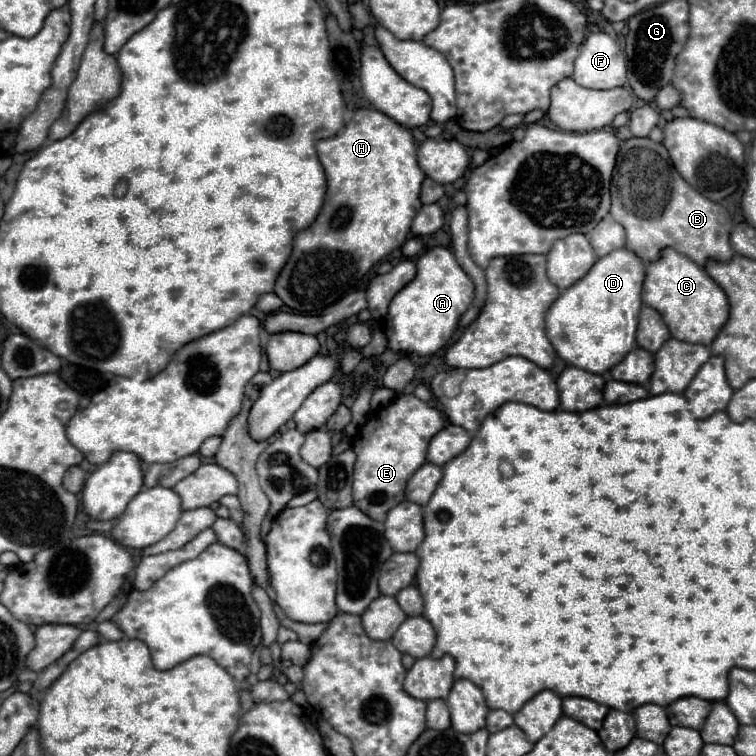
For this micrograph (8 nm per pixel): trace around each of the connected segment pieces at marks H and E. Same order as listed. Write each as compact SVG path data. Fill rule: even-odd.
M377 109L355 111L343 131L317 141L317 153L327 175L325 203L315 223L295 235L293 253L275 283L275 295L297 315L317 315L355 291L375 263L407 241L411 221L421 209L419 189L425 179L425 173L417 165L417 145L411 131Z
M399 395L389 405L377 409L375 417L363 427L367 427L367 431L353 441L353 451L357 453L353 501L365 515L383 521L387 511L405 499L405 485L425 463L427 445L431 437L445 427L445 419L439 409L429 407L415 395Z

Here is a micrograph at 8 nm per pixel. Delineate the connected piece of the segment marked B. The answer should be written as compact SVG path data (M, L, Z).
M631 137L621 143L611 177L613 203L609 213L623 225L627 249L643 263L655 261L663 247L673 247L701 267L707 259L729 261L733 255L729 245L729 233L733 229L729 215L721 215L721 207L689 187L671 165L665 147L649 137Z

